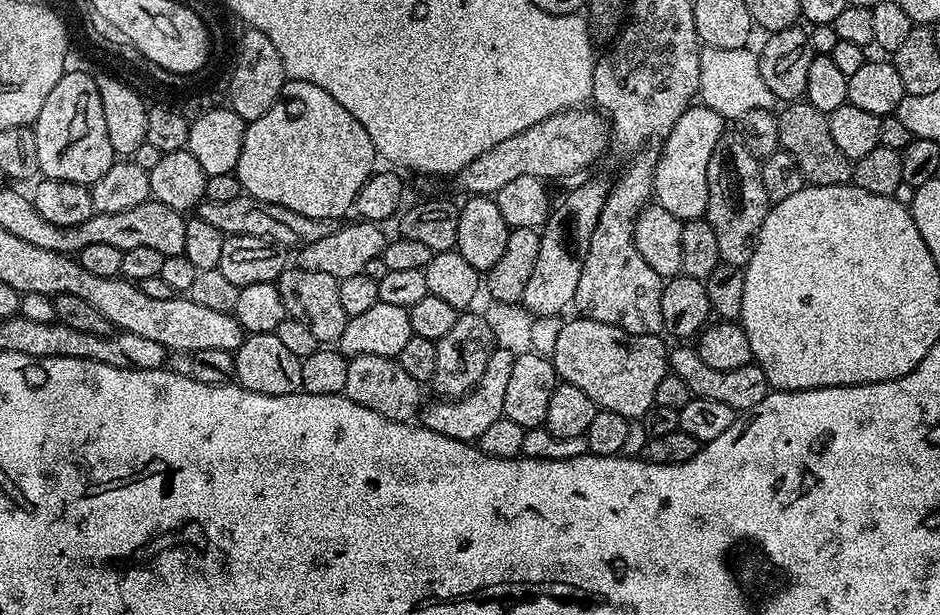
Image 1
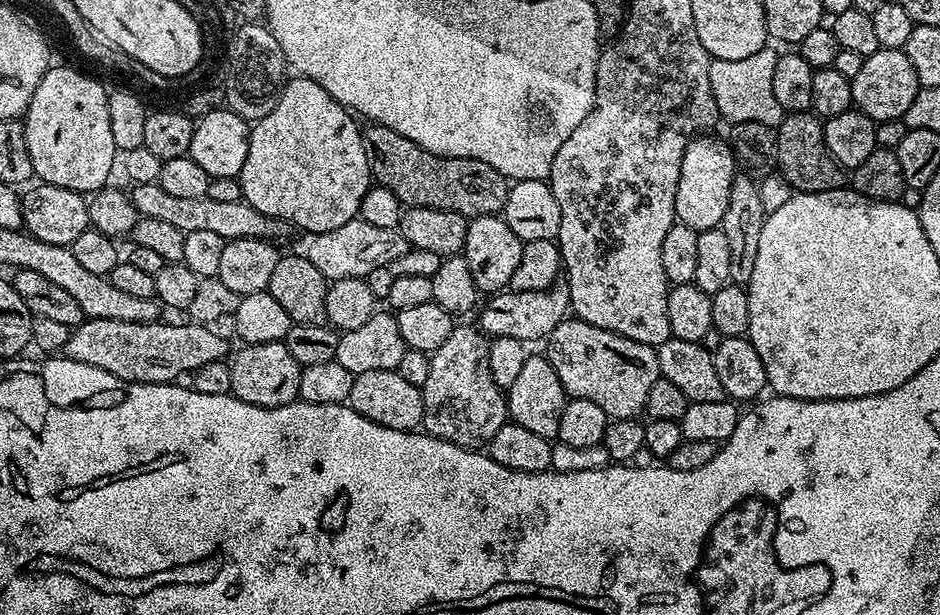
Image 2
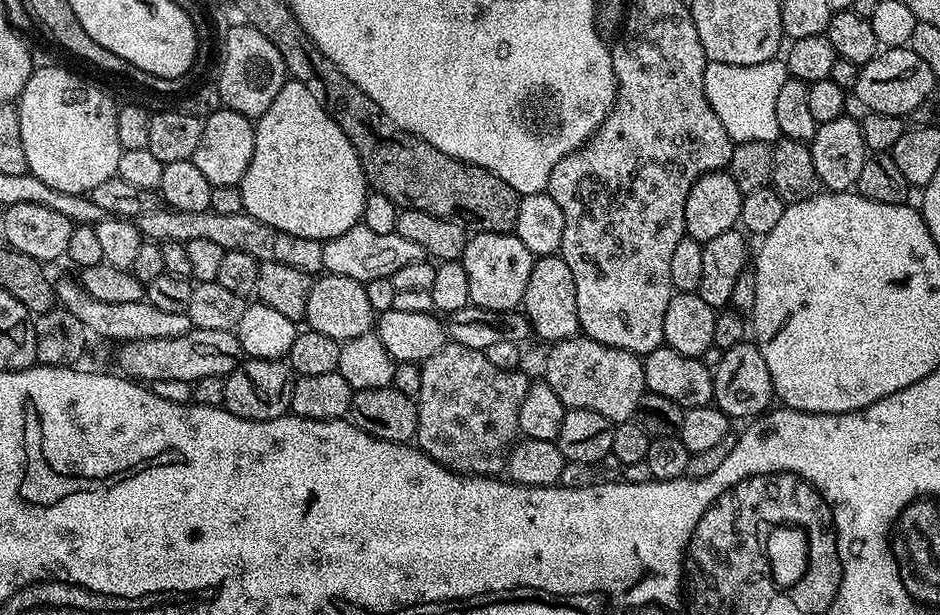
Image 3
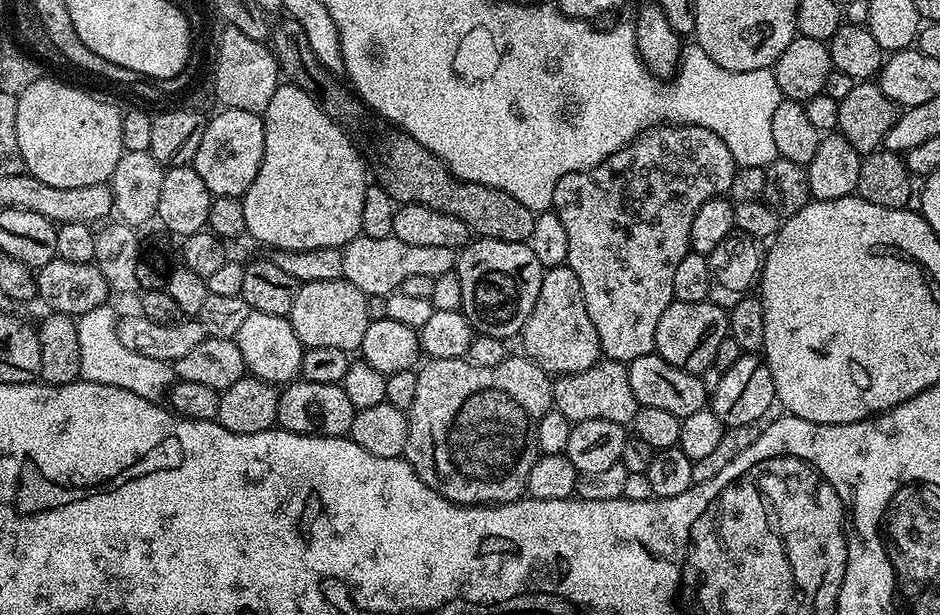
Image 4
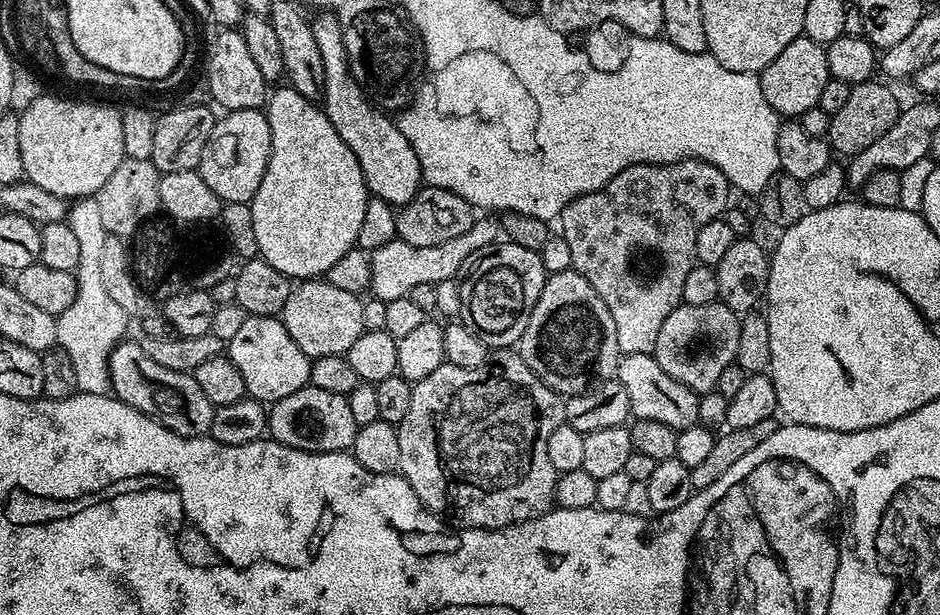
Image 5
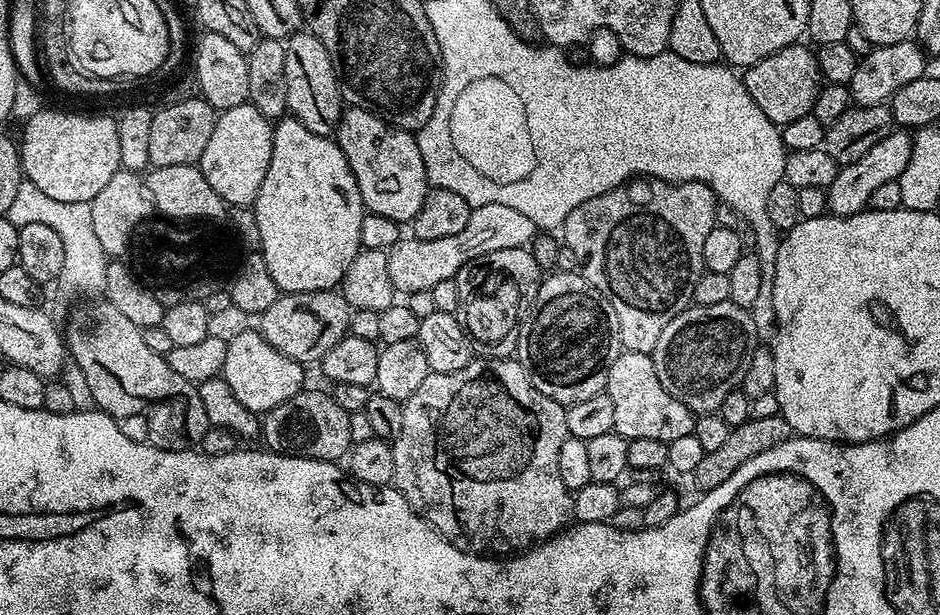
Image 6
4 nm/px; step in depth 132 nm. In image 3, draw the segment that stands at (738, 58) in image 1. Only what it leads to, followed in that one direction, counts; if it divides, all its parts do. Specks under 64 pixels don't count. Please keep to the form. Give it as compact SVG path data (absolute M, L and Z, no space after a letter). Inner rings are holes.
M780 58L758 62L758 66L730 66L709 62L704 71L704 89L714 114L722 118L722 126L726 126L726 134L730 134L732 141L736 144L769 143L780 136L777 117L778 90L782 90L788 79L787 63Z

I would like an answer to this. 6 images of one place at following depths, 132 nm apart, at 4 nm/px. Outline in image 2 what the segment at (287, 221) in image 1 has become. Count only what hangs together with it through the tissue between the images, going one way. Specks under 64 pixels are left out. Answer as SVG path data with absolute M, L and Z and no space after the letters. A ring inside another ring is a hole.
M132 184L130 195L137 212L143 218L159 218L162 222L170 222L170 226L178 226L178 230L193 232L194 230L210 230L213 234L222 234L225 242L238 238L254 238L280 242L290 226L284 220L270 218L262 214L262 210L254 210L244 199L238 202L218 202L215 198L203 196L202 198L174 198L166 194L162 186L154 184Z

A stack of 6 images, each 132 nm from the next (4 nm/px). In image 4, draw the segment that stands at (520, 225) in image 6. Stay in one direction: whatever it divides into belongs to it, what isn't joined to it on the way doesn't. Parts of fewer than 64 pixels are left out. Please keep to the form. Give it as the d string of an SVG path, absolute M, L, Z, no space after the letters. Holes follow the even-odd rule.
M361 234L342 249L342 277L358 286L358 290L362 290L367 297L387 297L392 292L398 292L406 278L422 274L436 280L442 274L453 271L457 255L457 249L446 246L410 246L410 242L402 242L393 235L370 238Z

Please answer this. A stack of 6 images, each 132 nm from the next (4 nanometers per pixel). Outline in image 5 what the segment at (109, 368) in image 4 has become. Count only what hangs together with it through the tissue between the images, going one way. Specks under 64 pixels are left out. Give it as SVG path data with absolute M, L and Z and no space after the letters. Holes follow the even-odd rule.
M80 198L69 207L67 222L74 230L78 246L82 249L80 265L75 270L76 297L62 314L56 317L56 343L70 354L70 363L74 366L74 375L78 377L78 389L86 394L109 395L112 379L108 373L108 359L116 345L125 339L124 331L130 324L130 318L122 306L114 303L114 298L106 294L102 282L102 273L98 261L102 258L102 245L109 236L102 218L98 214L98 202L95 198Z

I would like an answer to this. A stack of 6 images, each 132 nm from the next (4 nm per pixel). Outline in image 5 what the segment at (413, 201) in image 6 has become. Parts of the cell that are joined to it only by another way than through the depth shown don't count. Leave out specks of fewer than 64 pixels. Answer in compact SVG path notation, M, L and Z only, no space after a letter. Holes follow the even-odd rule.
M320 10L311 17L310 23L314 42L322 54L322 107L330 118L330 126L338 130L342 142L346 142L354 158L358 158L358 166L362 166L364 181L371 195L382 198L393 206L410 203L422 187L420 159L418 154L414 154L414 146L406 142L406 136L400 132L399 123L393 117L391 120L387 111L373 104L370 97L358 86L354 74L348 72L348 55L342 42L340 20L332 12Z

